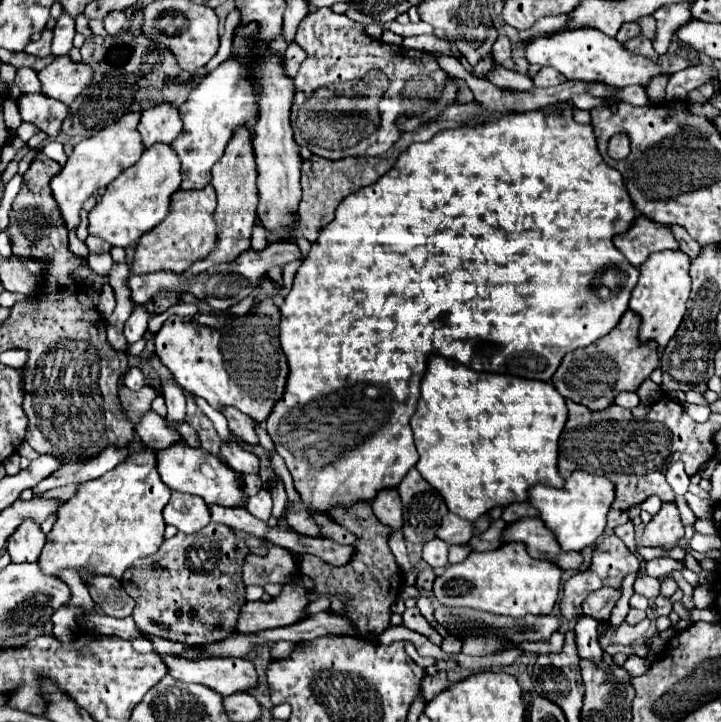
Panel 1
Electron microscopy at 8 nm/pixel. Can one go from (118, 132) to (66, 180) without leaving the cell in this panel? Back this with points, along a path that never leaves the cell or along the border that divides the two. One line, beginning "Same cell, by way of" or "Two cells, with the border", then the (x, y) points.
Same cell, by way of (93, 158)

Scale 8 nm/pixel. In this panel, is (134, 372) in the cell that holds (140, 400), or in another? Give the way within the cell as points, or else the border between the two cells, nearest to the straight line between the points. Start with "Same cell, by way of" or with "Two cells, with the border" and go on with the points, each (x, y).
Two cells, with the border (121, 385), (124, 386), (124, 388), (129, 388), (135, 391), (142, 389), (145, 385)

